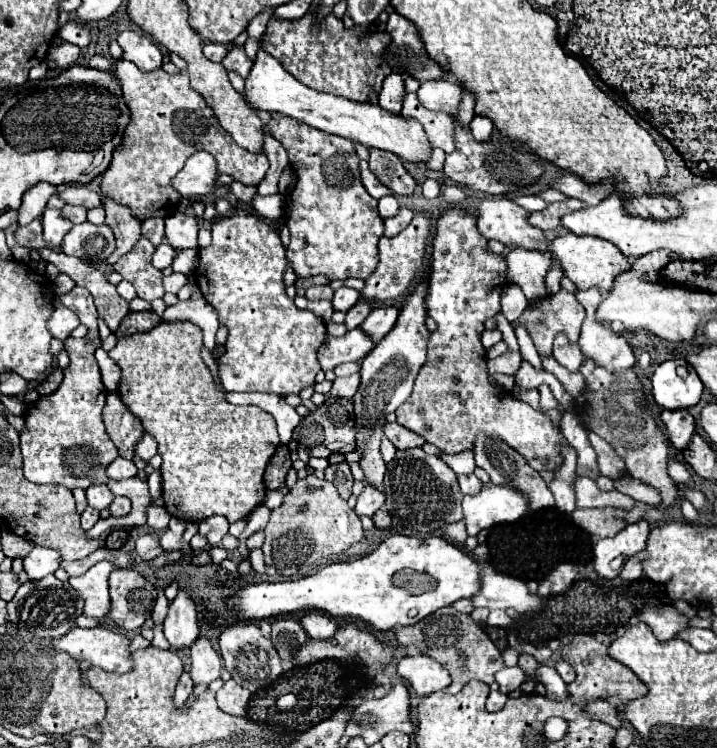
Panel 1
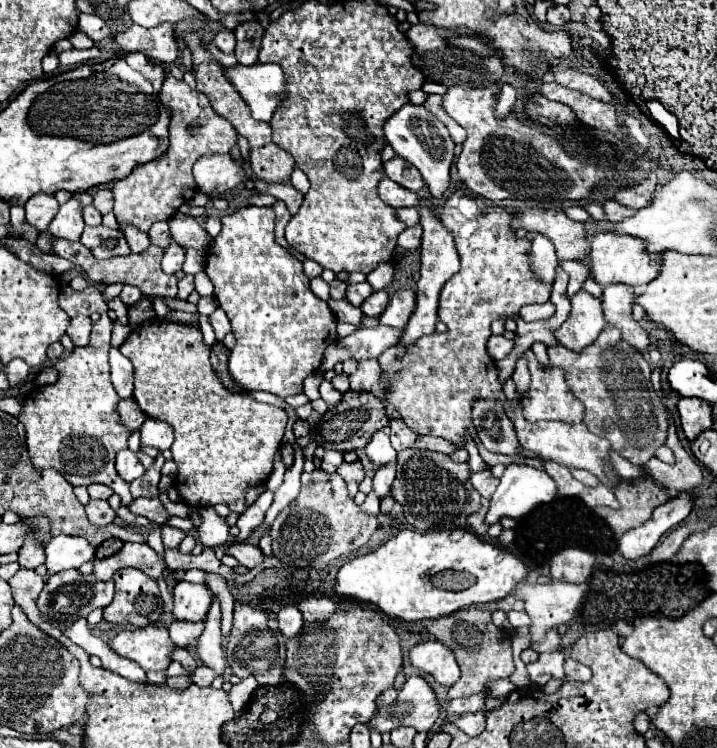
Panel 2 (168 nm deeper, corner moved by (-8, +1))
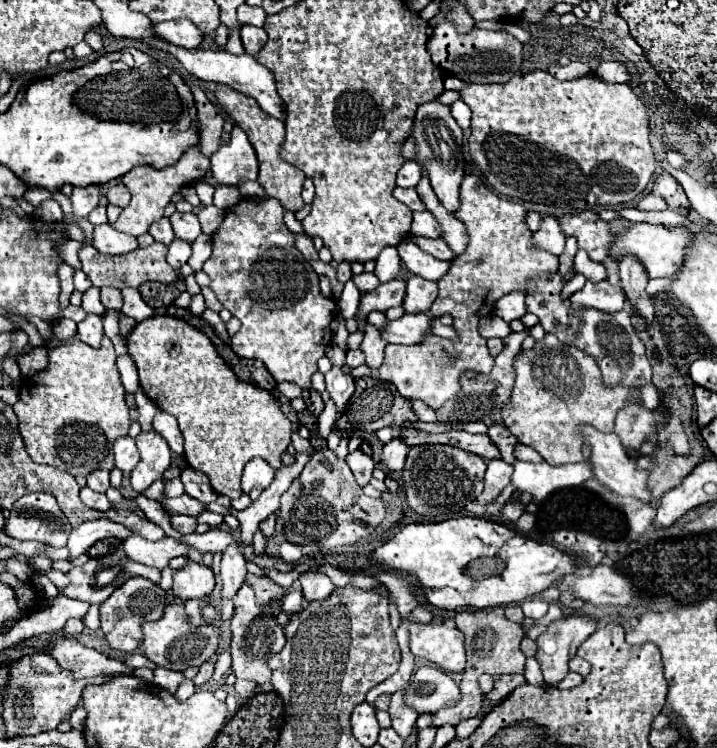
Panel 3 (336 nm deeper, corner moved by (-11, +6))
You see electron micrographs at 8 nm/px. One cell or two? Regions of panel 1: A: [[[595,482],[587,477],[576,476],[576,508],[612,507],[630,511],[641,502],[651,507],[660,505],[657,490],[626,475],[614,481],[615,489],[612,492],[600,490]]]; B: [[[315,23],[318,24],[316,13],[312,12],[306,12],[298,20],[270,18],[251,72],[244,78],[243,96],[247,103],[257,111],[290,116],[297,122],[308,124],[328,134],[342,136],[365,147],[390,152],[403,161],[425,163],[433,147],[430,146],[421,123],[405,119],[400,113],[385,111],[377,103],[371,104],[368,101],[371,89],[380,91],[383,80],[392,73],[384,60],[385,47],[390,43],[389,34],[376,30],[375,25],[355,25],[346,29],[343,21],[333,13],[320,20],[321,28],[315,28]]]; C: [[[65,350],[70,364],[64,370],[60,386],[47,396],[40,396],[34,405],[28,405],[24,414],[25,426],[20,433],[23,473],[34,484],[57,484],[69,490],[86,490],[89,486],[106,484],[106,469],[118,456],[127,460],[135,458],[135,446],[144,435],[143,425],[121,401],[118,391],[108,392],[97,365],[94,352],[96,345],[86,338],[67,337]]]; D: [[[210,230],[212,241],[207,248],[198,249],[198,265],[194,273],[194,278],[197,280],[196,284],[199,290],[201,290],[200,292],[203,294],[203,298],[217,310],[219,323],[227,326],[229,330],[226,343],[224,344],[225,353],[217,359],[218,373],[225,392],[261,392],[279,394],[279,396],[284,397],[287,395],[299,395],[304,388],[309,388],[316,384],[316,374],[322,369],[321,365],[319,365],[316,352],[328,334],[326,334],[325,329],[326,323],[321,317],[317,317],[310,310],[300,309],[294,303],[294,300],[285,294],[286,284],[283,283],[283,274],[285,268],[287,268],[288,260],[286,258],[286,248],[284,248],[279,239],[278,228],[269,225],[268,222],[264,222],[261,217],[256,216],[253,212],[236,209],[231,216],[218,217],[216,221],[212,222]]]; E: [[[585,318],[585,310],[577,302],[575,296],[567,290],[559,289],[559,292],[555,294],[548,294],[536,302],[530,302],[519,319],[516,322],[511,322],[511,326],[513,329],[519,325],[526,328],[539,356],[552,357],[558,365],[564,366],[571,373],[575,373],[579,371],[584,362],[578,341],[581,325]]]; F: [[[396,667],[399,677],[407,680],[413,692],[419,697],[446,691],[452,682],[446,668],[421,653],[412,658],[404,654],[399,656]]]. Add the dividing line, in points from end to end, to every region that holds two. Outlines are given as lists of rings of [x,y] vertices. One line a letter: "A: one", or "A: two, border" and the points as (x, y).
A: two, border (614, 490), (617, 489), (627, 493), (639, 503)
B: two, border (261, 43), (262, 47), (285, 69), (306, 85), (354, 101), (368, 101)
C: two, border (108, 392), (102, 407), (101, 418), (106, 434), (114, 443), (119, 455)
D: one
E: two, border (577, 343), (571, 342), (562, 333), (559, 334), (551, 346), (552, 356)
F: one

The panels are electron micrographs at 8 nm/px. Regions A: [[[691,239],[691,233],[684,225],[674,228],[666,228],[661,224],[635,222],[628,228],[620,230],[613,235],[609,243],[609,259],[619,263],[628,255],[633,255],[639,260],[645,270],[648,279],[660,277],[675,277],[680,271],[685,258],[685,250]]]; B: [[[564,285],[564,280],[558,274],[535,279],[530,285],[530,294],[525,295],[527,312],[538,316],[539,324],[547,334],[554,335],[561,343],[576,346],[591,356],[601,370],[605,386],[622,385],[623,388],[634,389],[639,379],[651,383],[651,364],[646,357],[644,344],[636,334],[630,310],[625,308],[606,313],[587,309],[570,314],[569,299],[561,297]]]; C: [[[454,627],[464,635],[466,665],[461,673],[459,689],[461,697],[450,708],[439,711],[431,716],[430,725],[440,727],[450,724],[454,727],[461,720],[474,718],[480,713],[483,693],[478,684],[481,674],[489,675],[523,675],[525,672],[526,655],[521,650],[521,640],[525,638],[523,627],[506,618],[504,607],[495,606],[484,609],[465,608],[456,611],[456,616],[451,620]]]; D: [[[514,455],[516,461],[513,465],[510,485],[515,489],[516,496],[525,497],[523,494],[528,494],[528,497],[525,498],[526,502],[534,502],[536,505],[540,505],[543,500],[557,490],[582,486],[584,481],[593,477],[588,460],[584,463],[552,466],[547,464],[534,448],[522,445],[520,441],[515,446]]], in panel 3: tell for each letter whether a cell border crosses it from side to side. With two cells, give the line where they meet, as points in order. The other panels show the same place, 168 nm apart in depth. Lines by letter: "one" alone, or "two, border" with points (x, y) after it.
A: one
B: one
C: one
D: two, border (516, 460), (533, 463), (544, 462)

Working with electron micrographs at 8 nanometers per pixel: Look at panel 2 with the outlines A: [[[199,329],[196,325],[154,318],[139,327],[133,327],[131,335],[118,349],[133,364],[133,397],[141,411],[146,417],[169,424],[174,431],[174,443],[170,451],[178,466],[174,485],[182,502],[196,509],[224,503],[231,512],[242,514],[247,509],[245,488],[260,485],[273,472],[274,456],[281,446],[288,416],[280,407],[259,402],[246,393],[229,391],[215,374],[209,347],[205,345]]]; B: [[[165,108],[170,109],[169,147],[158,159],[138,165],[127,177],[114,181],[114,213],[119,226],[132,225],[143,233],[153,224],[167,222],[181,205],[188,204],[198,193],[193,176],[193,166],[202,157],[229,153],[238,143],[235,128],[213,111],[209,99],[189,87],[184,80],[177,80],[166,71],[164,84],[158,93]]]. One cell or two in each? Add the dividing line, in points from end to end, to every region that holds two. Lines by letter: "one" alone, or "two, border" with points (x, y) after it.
A: one
B: one

